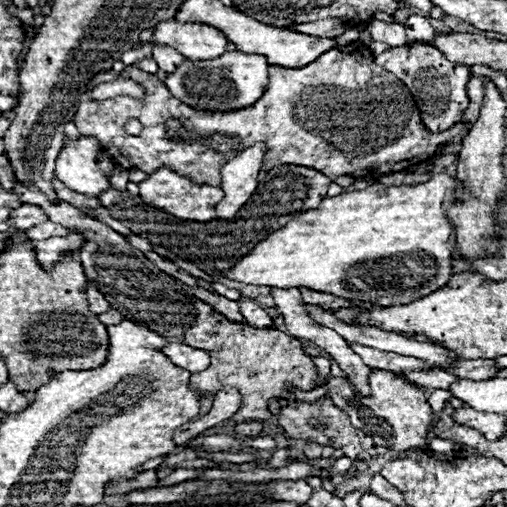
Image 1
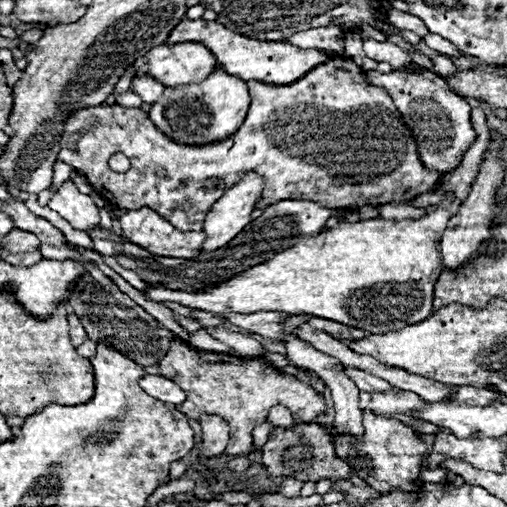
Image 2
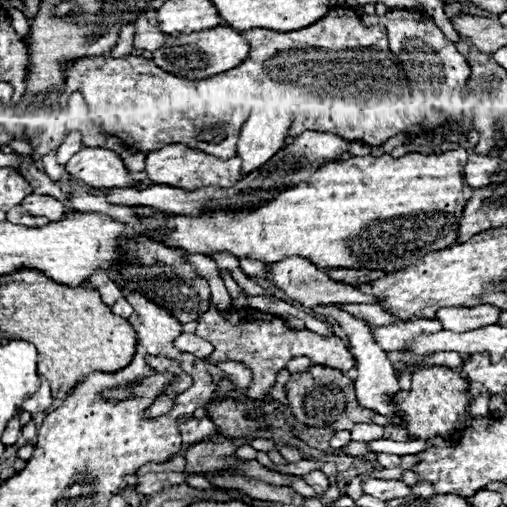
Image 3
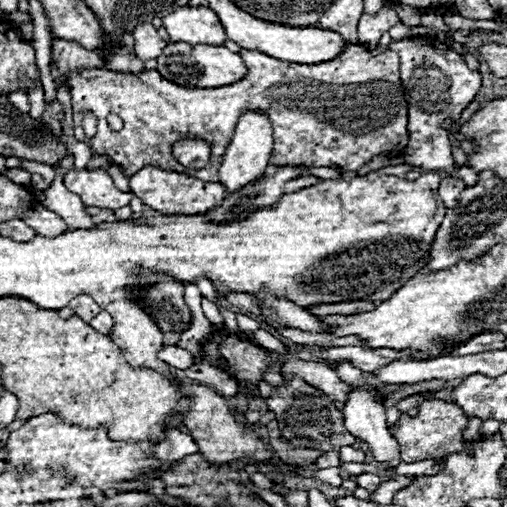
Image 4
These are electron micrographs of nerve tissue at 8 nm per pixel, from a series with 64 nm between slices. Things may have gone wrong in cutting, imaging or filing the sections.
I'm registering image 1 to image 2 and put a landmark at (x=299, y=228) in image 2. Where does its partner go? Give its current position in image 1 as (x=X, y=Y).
(x=301, y=196)

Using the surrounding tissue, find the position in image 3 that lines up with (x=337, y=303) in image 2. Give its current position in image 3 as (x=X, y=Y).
(x=352, y=244)

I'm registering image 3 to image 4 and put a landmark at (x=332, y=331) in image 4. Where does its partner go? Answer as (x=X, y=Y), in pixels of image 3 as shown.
(x=348, y=299)

